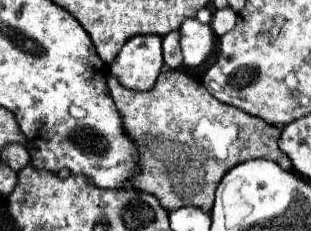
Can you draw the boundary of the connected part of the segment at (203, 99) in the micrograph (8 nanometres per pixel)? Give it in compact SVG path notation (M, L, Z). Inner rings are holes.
M163 71L151 91L131 91L121 87L113 77L107 77L107 85L111 97L123 117L125 131L135 139L139 155L141 155L141 173L135 177L133 185L139 191L147 191L155 195L165 211L177 211L181 207L197 207L205 213L211 211L215 189L223 175L231 171L231 167L245 163L247 159L271 159L279 163L285 171L291 171L293 165L285 153L277 147L281 131L273 125L267 125L263 119L247 115L231 105L223 105L215 101L213 95L193 77L181 71Z

